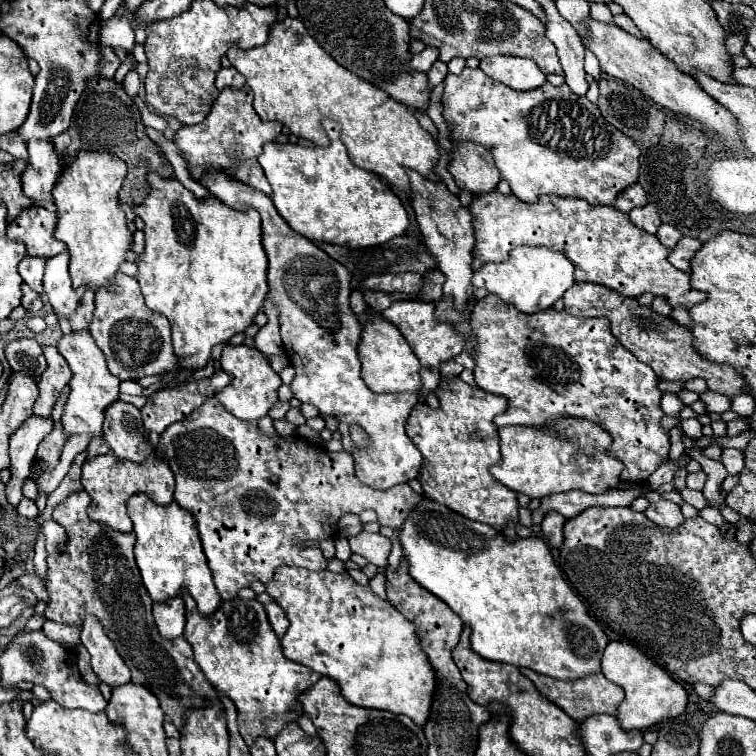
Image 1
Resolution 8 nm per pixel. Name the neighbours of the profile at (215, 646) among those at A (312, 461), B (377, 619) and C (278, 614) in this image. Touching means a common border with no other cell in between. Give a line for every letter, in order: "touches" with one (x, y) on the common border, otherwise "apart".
A: touches (229, 599)
B: touches (296, 662)
C: touches (269, 622)

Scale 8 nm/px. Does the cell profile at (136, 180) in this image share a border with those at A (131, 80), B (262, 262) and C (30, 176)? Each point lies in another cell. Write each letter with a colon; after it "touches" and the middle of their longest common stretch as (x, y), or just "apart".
A: touches (126, 92)
B: touches (149, 186)
C: touches (56, 154)

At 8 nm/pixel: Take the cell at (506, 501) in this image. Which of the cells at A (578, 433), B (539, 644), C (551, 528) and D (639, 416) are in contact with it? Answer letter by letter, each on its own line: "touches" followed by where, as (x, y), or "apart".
A: touches (497, 464)
B: touches (461, 514)
C: apart
D: touches (495, 394)

